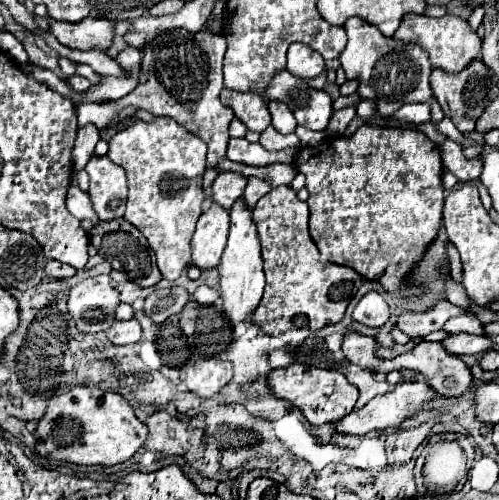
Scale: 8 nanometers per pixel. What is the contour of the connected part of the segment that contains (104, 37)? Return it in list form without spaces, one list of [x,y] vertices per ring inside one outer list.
[[[50,18],[50,32],[60,44],[76,50],[106,52],[114,40],[114,24],[104,18],[86,18],[78,24],[58,22]]]

